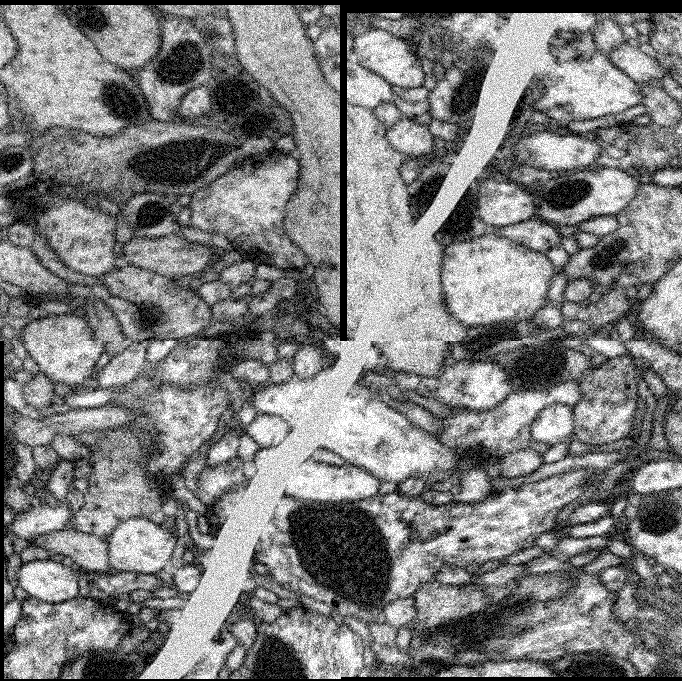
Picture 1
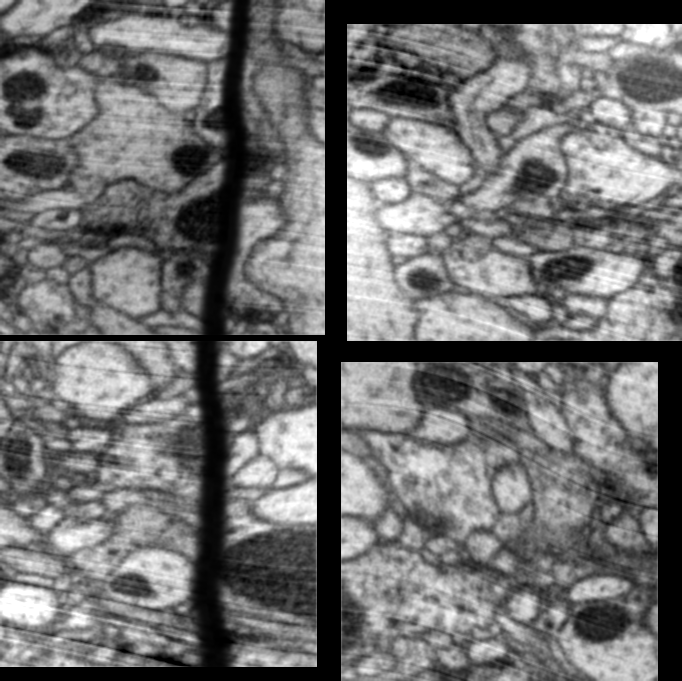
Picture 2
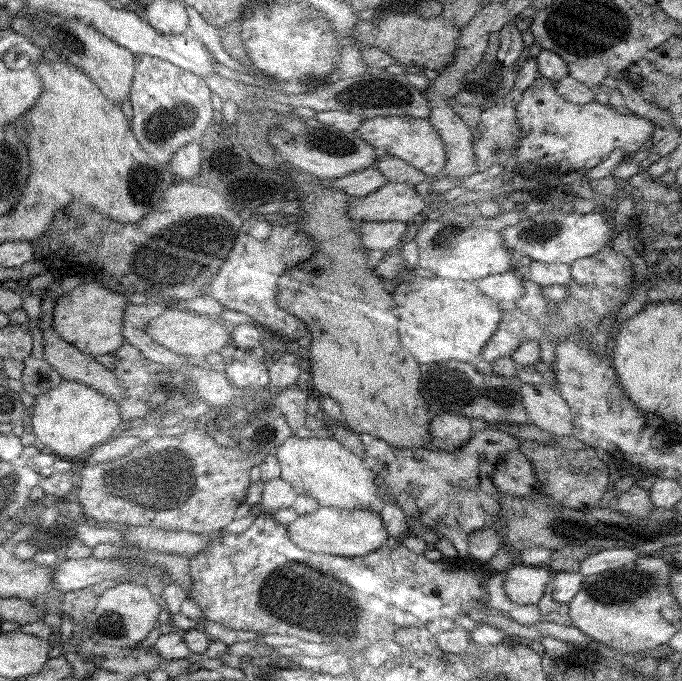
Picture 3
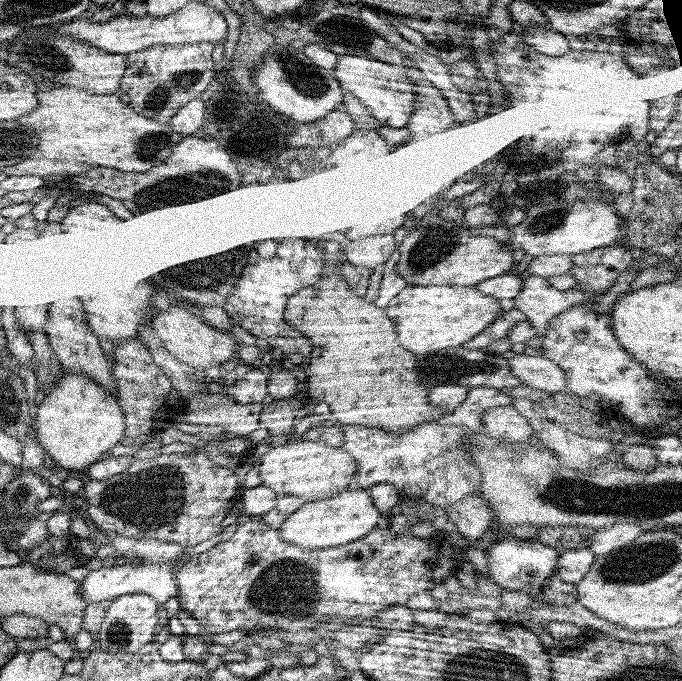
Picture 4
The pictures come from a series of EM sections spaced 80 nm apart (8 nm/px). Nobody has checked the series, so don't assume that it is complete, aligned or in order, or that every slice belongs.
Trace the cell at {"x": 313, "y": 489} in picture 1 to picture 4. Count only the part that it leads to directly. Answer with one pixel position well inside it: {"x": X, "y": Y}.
{"x": 323, "y": 524}

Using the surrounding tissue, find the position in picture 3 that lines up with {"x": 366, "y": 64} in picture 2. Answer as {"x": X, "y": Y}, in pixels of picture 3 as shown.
{"x": 321, "y": 70}

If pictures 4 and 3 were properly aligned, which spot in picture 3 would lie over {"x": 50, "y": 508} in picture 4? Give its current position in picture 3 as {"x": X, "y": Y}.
{"x": 42, "y": 489}

